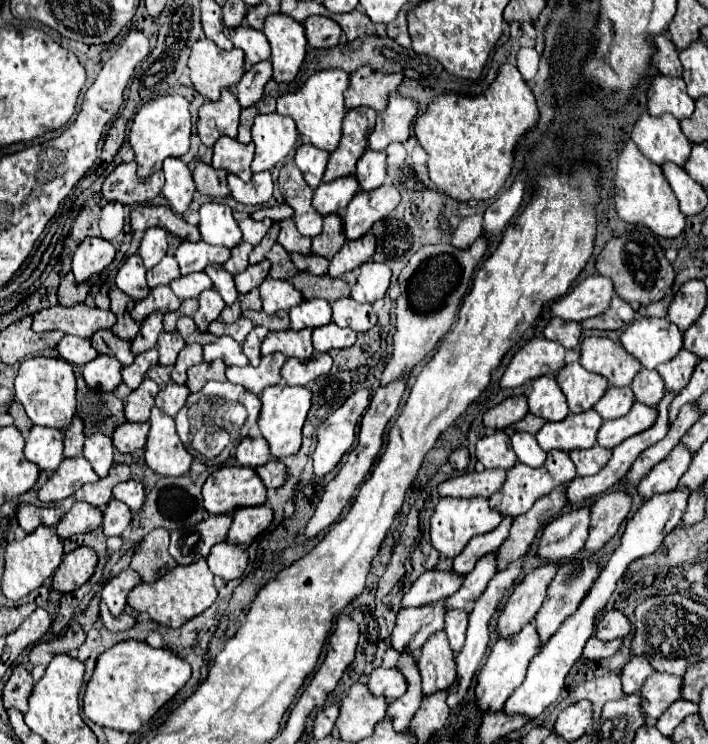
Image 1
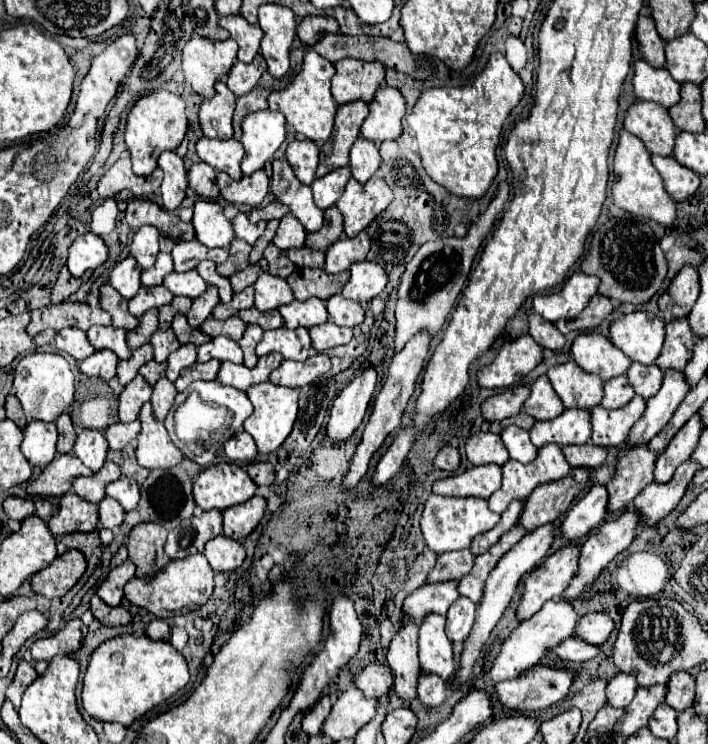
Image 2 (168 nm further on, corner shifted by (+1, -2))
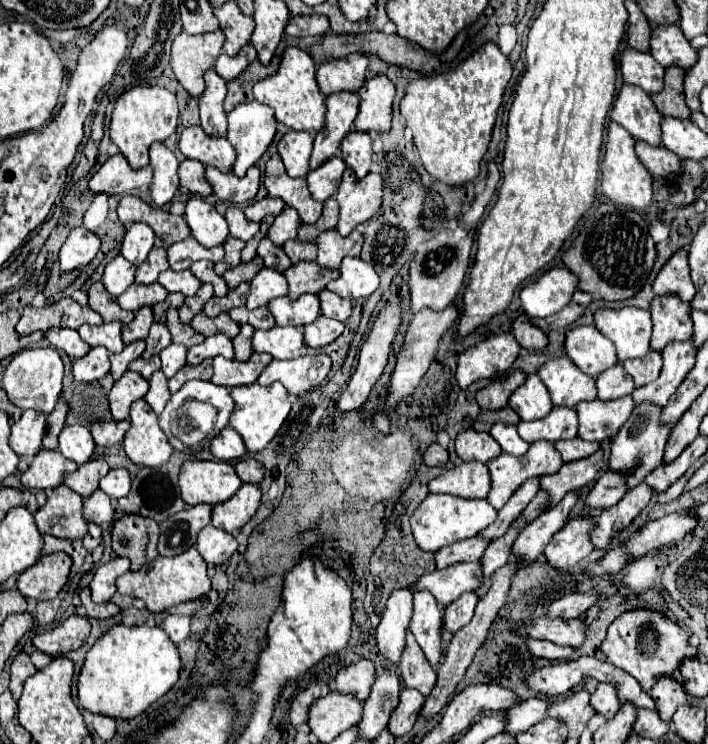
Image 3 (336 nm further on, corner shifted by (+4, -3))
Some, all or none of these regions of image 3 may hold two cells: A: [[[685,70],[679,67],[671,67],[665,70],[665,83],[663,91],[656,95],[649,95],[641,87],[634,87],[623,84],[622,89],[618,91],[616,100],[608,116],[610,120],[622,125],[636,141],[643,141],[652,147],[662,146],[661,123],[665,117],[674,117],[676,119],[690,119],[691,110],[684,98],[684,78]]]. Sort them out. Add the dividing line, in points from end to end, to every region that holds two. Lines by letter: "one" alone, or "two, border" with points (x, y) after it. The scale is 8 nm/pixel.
A: two, border (651, 95), (655, 108), (664, 117)

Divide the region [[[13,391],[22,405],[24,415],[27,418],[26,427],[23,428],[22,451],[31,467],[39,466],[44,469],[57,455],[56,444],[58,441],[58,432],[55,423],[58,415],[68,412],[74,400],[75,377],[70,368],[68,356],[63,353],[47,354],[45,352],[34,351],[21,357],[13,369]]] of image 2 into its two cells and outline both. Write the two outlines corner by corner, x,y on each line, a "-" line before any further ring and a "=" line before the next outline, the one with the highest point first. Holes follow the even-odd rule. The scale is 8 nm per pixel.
33,352
19,359
13,369
13,391
24,415
29,420
54,422
58,415
68,412
74,400
75,377
68,356
63,353
=
29,420
23,428
22,451
31,467
44,467
56,457
58,441
57,426
54,422

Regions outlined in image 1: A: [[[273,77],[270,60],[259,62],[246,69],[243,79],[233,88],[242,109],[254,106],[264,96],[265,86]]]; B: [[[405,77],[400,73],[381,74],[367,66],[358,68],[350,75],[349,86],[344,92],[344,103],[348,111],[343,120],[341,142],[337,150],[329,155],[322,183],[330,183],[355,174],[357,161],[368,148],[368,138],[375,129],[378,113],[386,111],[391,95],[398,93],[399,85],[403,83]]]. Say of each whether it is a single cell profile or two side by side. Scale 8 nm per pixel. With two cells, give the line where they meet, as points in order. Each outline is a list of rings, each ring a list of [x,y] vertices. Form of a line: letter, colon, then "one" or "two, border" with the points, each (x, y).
A: one
B: two, border (348, 111), (352, 107), (366, 106), (371, 107), (377, 113)

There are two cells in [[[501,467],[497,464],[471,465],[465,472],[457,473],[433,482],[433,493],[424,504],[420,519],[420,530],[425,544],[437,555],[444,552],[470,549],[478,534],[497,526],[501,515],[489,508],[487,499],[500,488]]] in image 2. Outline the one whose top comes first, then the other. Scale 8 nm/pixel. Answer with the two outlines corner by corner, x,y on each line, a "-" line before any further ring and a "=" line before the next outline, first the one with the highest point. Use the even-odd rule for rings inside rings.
497,464
471,465
465,472
433,482
433,493
447,497
488,499
500,488
501,467
=
431,493
424,504
420,519
420,530
425,544
437,555
444,552
470,549
471,542
478,534
497,526
501,515
489,508
487,499
477,497
447,497

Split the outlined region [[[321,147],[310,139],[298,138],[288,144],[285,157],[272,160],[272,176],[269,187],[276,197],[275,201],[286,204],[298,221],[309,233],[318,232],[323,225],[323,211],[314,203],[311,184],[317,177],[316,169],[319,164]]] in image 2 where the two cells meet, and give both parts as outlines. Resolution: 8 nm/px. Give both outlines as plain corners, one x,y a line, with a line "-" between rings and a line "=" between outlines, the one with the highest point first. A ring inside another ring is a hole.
298,138
288,144
285,160
302,183
311,185
317,177
316,169
319,164
321,147
310,139
=
285,157
273,159
272,170
269,187
276,197
275,201
286,204
306,231
318,232
323,225
323,211
314,203
311,185
296,178

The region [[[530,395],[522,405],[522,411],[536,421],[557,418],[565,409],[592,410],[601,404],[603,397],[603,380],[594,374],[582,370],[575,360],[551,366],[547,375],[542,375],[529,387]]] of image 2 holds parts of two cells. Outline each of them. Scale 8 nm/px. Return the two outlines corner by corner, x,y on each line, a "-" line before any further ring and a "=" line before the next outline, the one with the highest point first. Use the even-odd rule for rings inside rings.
575,360
551,366
547,376
565,409
589,411
601,404
603,380
582,370
=
547,375
537,378
529,389
530,395
522,405
522,411
536,421
552,420
564,412
560,397
550,385

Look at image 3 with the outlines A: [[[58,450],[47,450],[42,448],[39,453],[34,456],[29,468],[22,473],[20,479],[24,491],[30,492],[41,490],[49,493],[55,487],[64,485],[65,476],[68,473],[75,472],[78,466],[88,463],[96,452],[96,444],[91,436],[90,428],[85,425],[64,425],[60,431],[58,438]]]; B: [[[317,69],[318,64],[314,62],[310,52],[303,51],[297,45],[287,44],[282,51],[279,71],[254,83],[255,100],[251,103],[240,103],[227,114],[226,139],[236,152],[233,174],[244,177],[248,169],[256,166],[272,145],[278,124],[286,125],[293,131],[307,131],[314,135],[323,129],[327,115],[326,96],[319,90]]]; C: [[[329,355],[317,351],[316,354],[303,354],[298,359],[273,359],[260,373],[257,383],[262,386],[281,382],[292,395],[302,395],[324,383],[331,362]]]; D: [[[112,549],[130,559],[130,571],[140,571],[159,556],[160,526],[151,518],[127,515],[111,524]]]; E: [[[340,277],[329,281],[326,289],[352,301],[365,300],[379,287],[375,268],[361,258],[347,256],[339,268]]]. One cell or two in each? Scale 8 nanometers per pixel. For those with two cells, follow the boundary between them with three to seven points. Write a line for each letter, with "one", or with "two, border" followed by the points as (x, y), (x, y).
A: two, border (57, 450), (67, 457), (77, 466)
B: two, border (255, 100), (266, 104), (274, 112), (274, 119), (278, 123)
C: one
D: one
E: one

